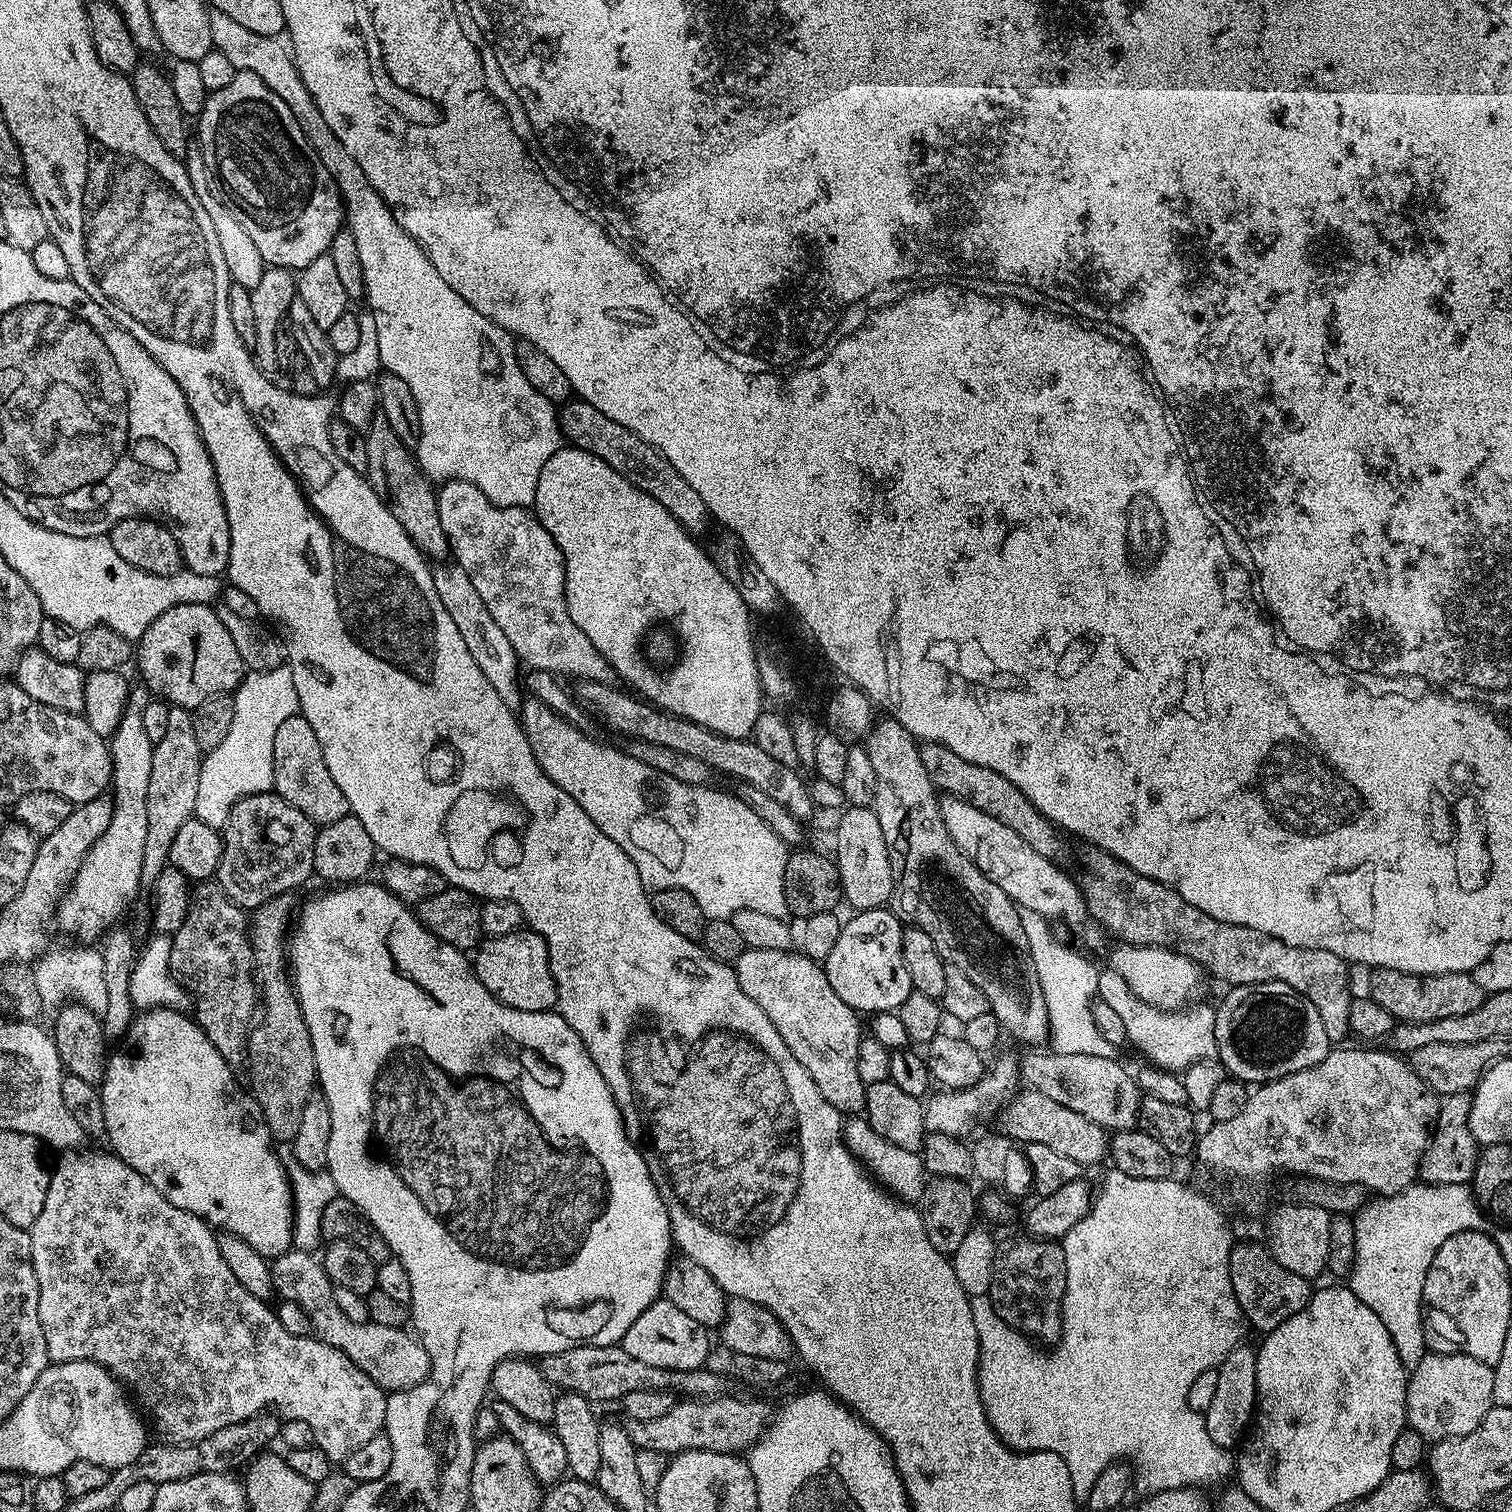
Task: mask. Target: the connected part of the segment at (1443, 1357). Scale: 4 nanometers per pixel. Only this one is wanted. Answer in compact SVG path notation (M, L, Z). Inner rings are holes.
M1429 1351L1418 1362L1416 1368L1411 1369L1406 1390L1406 1406L1404 1414L1407 1427L1414 1429L1426 1442L1435 1442L1465 1436L1470 1434L1482 1422L1482 1418L1494 1406L1494 1368L1493 1365L1478 1362L1478 1358L1470 1358L1461 1352L1433 1352Z

